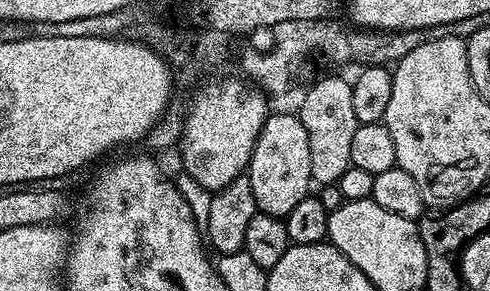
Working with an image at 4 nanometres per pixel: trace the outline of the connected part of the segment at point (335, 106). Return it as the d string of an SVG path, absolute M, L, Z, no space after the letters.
M330 75L327 79L318 79L306 91L306 96L302 99L302 108L296 111L299 119L302 120L304 129L308 129L308 149L312 157L311 180L315 184L337 183L339 177L350 167L352 157L352 136L356 134L356 129L360 126L356 117L356 109L352 109L352 83L349 78L337 79Z

